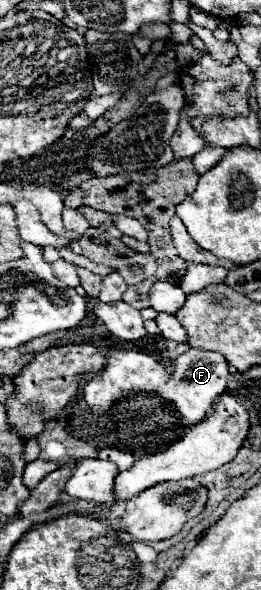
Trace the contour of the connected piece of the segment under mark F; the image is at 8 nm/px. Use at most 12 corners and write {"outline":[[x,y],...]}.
{"outline":[[189,348],[169,372],[115,350],[85,400],[105,414],[133,390],[159,394],[189,428],[225,392],[227,358]]}

